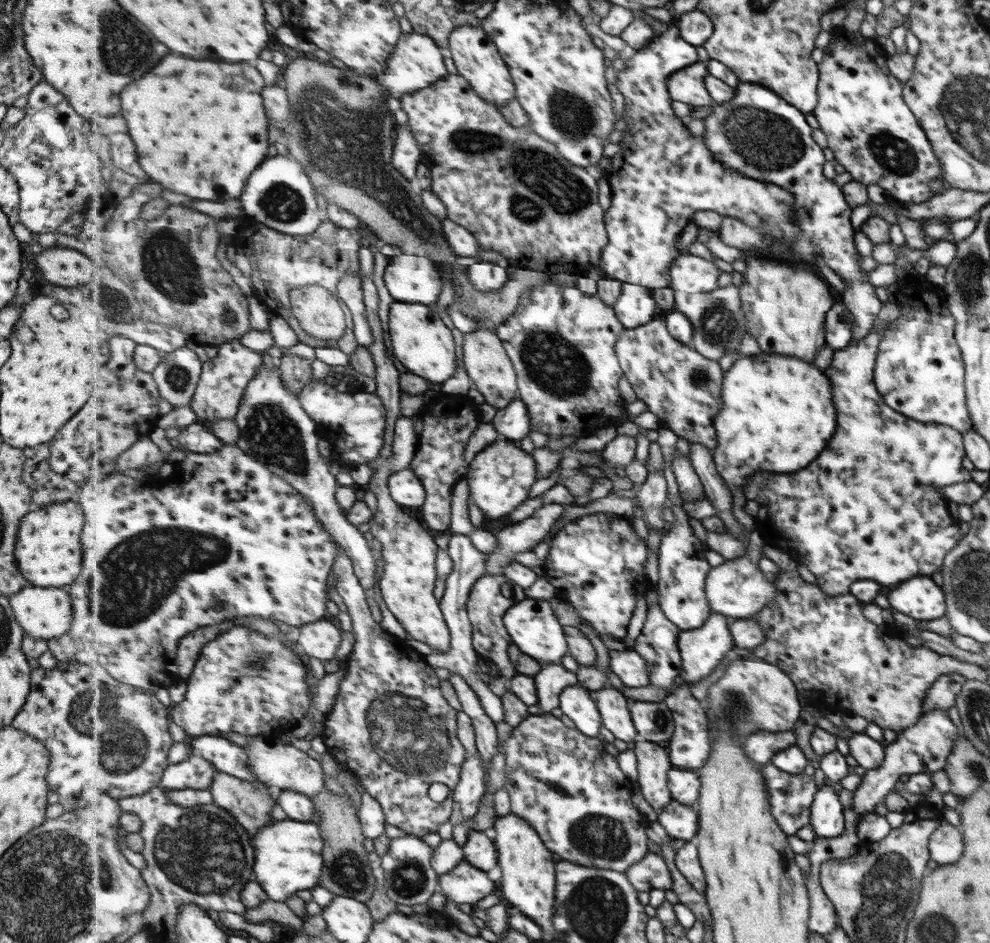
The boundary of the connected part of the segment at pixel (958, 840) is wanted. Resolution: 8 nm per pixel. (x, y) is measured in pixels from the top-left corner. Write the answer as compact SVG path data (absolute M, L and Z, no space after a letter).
M947 822L945 825L938 825L937 830L929 838L931 860L940 867L958 862L963 852L963 843L964 838L959 827Z

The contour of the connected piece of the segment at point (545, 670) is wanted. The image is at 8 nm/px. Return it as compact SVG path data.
M561 664L543 666L541 673L534 680L540 700L537 706L543 715L550 714L555 708L560 708L560 696L565 688L580 684L578 674L569 672Z

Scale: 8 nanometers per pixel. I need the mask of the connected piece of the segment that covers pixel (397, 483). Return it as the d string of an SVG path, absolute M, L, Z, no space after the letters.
M411 468L393 473L388 485L395 502L403 507L422 508L426 503L426 488Z

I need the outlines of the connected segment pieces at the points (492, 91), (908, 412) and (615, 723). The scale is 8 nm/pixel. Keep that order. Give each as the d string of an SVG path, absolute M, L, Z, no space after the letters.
M464 24L454 28L454 31L449 34L449 41L449 50L452 51L452 57L460 74L467 77L479 96L497 105L498 108L517 98L516 84L510 73L510 66L506 63L506 60L503 60L498 46L482 25Z
M911 274L907 276L906 282L903 279L899 283L895 283L894 291L899 295L901 304L908 305L904 314L897 319L889 322L889 326L884 330L883 344L878 344L879 347L879 364L874 364L875 367L875 384L879 384L879 392L883 392L883 400L887 400L887 406L894 409L895 412L906 417L911 417L913 420L922 421L923 423L937 423L949 425L951 428L957 429L959 432L965 432L967 429L972 429L972 424L964 403L964 366L960 355L960 350L955 342L955 320L951 317L947 301L943 294L943 289L927 280L927 276L919 274Z
M607 687L596 691L596 700L604 727L616 738L637 743L641 737L635 726L627 697L616 688Z

